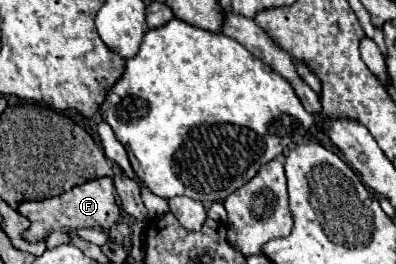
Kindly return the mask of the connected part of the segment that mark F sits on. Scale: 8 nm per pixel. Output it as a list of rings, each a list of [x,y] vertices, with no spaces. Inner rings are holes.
[[[96,178],[96,180],[84,182],[82,186],[74,186],[70,192],[64,192],[56,198],[46,198],[38,202],[22,202],[18,206],[18,212],[32,222],[30,228],[22,234],[30,242],[46,238],[48,234],[60,228],[110,229],[120,217],[120,208],[114,198],[112,178]]]

